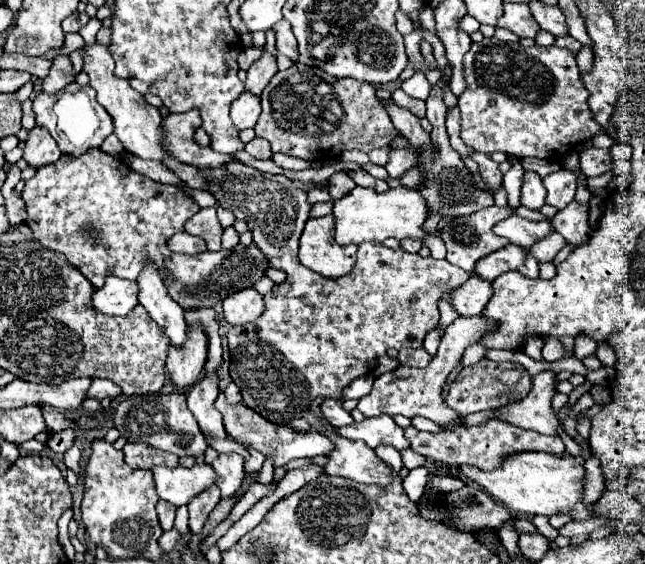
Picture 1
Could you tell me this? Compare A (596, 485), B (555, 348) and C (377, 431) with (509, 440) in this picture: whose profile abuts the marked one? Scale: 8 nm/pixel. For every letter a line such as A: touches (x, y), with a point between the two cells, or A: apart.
A: apart
B: apart
C: touches (407, 438)

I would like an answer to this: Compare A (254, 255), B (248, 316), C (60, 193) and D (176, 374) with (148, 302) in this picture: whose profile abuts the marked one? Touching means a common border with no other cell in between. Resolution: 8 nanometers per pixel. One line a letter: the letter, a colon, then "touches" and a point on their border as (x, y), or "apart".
A: touches (172, 298)
B: apart
C: touches (146, 264)
D: touches (184, 340)

